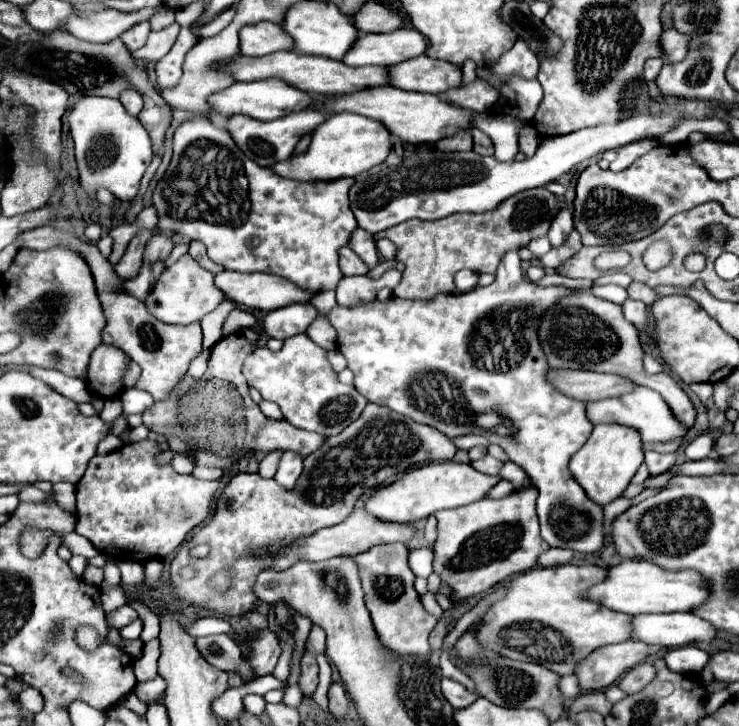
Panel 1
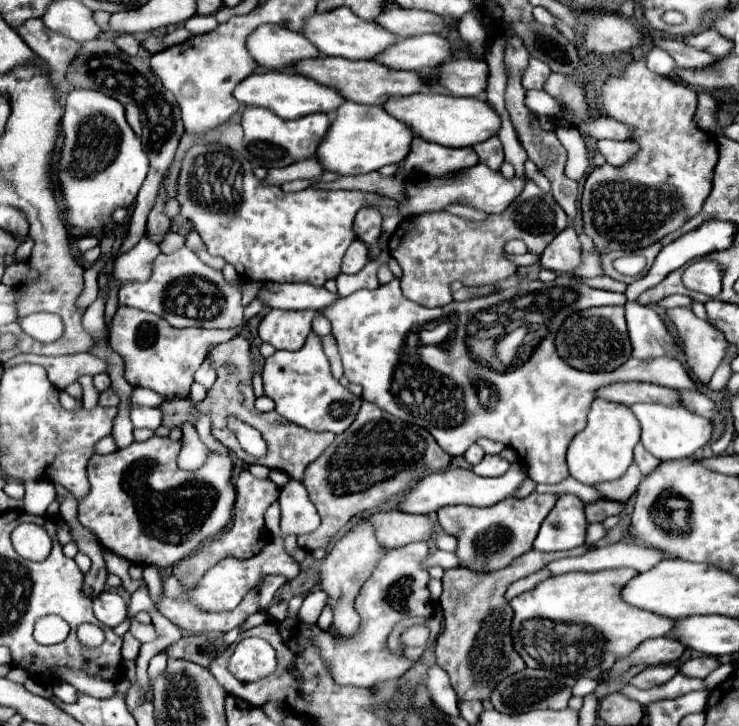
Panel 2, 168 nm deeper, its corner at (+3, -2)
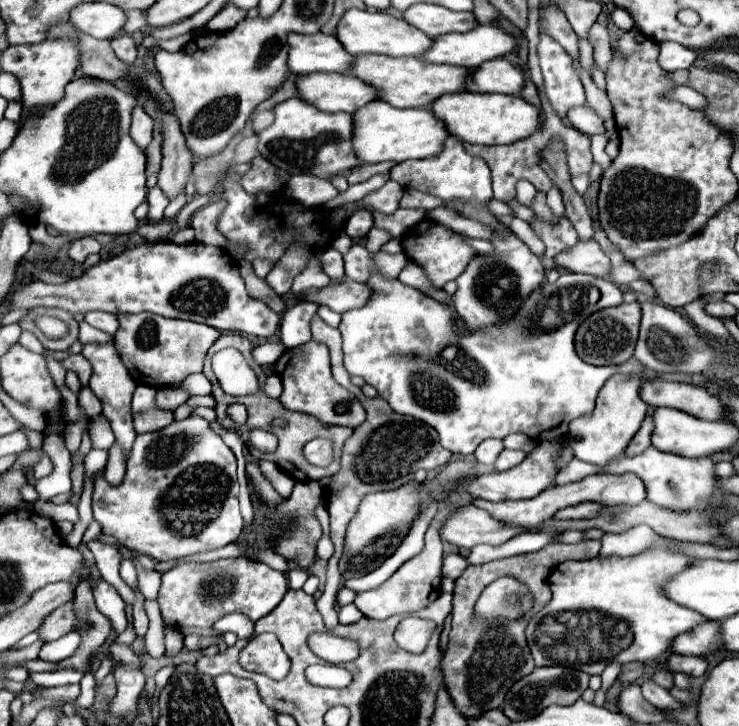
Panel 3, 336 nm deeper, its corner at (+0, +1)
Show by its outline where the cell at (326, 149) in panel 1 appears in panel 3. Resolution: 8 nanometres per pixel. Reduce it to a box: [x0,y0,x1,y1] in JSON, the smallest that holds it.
[354,101,450,163]

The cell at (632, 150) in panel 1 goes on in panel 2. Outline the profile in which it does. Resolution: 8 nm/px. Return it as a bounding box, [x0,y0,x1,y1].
[597,140,639,166]

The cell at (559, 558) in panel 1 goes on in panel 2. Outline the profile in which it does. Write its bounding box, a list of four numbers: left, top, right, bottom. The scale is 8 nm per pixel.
[437,546,585,700]

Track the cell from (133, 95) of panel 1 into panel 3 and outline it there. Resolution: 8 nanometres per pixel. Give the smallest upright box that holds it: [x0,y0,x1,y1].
[130,105,154,149]

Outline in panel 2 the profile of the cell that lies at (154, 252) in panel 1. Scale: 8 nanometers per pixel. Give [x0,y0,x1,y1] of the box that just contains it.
[147,188,171,244]

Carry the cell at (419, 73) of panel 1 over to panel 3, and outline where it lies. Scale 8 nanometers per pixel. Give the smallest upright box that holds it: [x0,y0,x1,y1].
[466,59,524,95]

